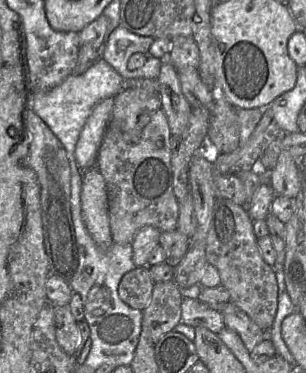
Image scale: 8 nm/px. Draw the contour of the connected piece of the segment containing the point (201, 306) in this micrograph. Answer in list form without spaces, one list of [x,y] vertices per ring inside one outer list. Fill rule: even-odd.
[[[183,298],[181,322],[193,328],[205,327],[216,334],[226,327],[221,312],[196,298]]]

